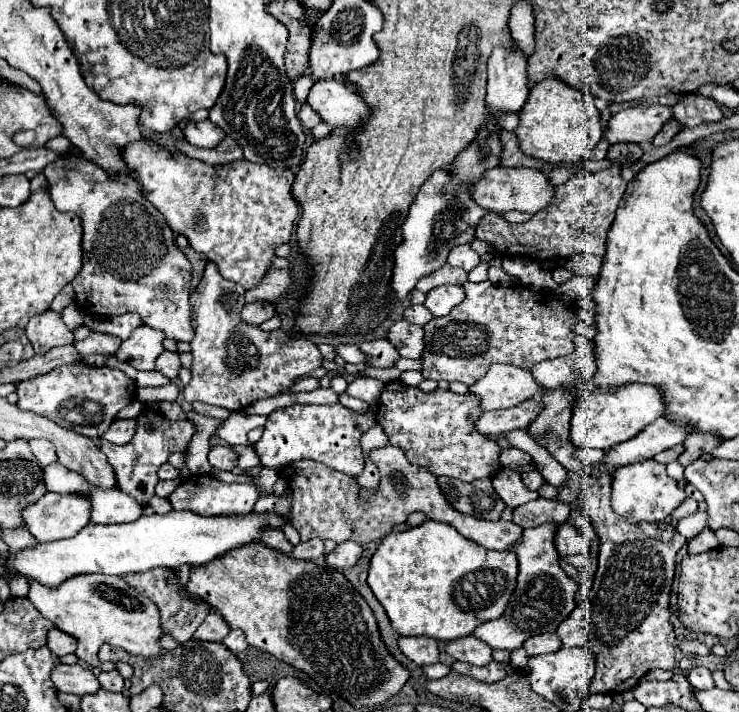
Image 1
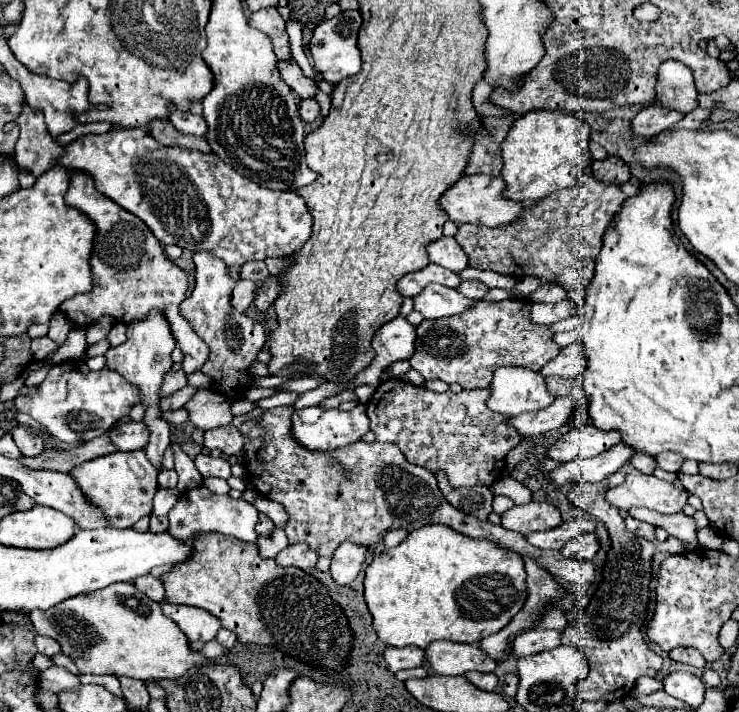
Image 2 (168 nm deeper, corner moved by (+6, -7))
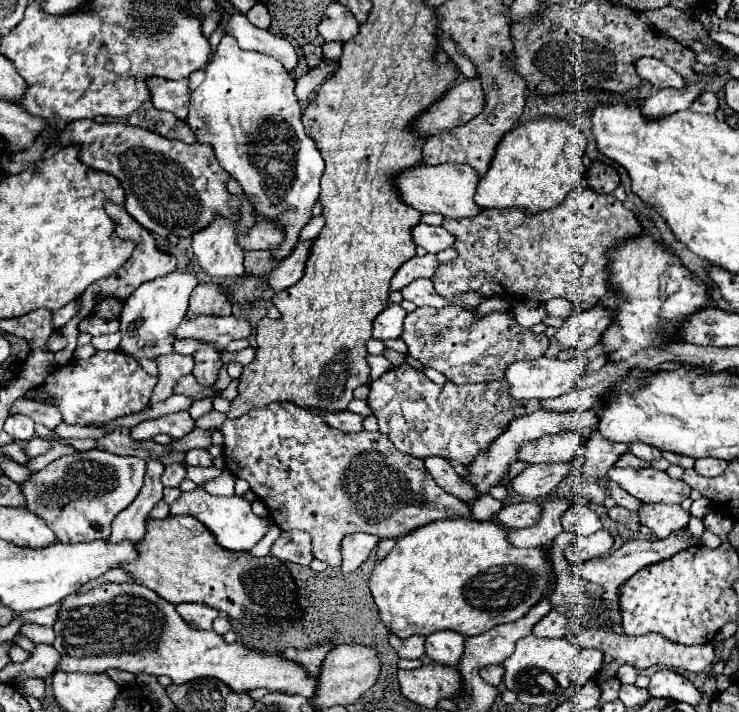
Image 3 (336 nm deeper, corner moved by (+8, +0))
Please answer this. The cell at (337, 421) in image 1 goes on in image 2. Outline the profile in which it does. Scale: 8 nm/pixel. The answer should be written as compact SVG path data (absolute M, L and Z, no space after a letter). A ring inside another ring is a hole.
M359 404L351 412L343 412L339 408L323 408L323 406L313 406L313 408L303 408L295 410L293 414L293 436L299 440L301 446L309 450L335 450L343 448L347 444L353 444L361 440L361 436L369 430L369 418L365 414L365 406Z

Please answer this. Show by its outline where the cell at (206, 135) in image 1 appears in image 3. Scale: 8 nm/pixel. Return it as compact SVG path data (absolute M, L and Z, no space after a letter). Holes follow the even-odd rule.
M149 79L149 89L153 89L153 105L161 111L171 111L177 119L187 119L189 113L189 81L169 81L169 79Z

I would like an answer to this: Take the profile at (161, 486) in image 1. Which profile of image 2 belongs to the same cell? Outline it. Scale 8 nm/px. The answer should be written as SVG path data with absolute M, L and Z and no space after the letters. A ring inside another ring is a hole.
M159 488L155 498L153 498L153 514L155 516L167 516L167 512L175 506L177 500L179 500L179 496L175 494L175 490Z

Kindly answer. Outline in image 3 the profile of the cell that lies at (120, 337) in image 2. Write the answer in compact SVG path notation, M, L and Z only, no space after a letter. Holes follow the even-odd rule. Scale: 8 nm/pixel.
M89 317L79 323L79 331L89 333L89 335L107 335L119 331L119 321L117 319L101 319L101 317Z

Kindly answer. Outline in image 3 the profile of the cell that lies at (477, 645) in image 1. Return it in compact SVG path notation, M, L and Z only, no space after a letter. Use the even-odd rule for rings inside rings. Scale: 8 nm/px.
M437 631L425 641L425 653L441 665L457 667L465 653L465 637L457 631Z

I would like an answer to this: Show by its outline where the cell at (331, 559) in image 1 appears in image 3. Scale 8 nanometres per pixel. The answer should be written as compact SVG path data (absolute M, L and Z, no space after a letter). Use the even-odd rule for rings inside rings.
M353 533L347 535L341 543L341 571L343 573L353 573L375 549L375 545L379 543L377 537L367 535L367 533Z

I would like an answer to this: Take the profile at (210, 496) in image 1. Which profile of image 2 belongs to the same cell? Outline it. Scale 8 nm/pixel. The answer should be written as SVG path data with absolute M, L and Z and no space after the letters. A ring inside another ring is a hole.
M199 486L179 496L179 502L173 506L169 514L169 534L179 540L191 540L197 532L223 532L243 542L255 542L257 514L259 514L257 508L247 504L245 500L233 500L231 496L217 496L209 492L205 486Z

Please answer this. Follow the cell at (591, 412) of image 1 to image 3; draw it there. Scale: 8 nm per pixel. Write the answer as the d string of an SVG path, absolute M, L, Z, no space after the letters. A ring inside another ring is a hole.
M561 431L555 435L545 435L533 443L527 443L519 451L519 459L527 463L557 463L571 461L579 449L587 443L587 437L575 431Z

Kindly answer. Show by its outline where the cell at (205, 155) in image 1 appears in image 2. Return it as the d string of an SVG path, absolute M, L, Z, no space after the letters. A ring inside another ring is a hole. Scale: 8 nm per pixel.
M169 120L149 122L149 134L161 146L181 146L181 148L191 148L191 150L199 150L199 152L211 152L205 138L191 138L191 134L179 134L175 130L175 126L171 126Z

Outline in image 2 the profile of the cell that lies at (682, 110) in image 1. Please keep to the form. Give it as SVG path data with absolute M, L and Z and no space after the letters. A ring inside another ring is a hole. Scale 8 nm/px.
M665 60L657 72L657 100L683 114L697 108L697 90L693 84L693 74L677 60Z

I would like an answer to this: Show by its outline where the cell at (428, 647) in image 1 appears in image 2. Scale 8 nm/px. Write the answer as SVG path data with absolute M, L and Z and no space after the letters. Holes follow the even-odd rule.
M387 646L385 650L385 662L393 672L405 670L405 668L417 668L421 666L425 658L425 650L417 646L407 646L407 648L391 648Z

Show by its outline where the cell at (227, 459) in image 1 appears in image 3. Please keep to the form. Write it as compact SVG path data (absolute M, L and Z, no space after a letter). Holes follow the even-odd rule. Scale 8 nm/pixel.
M193 449L193 451L187 451L185 463L193 465L193 467L211 467L213 465L213 457L205 449Z

